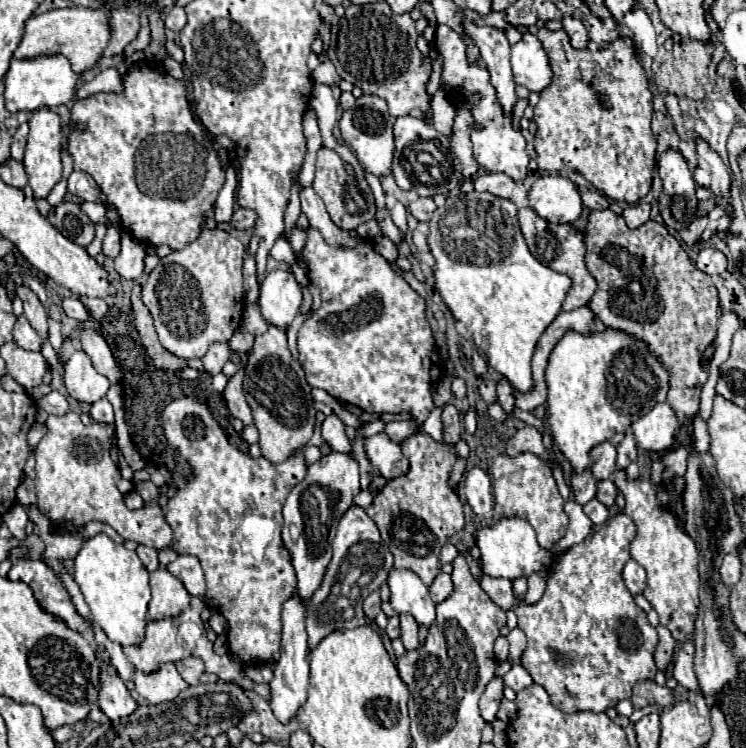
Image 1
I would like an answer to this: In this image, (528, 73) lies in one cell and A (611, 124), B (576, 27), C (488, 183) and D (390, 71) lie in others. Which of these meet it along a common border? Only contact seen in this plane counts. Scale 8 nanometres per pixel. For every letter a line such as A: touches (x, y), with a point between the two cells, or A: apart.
A: touches (548, 60)
B: apart
C: apart
D: apart

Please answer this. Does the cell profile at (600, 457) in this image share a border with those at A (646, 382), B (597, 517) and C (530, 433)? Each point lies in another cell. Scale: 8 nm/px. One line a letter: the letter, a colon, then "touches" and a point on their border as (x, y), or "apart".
A: touches (591, 450)
B: apart
C: apart

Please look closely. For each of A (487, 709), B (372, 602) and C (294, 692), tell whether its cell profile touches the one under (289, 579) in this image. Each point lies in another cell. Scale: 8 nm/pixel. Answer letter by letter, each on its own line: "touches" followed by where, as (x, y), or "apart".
A: apart
B: apart
C: touches (281, 625)

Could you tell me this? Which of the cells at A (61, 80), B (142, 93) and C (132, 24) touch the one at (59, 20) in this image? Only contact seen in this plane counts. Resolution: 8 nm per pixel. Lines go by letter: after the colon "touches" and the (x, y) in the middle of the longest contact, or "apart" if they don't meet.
A: touches (51, 54)
B: apart
C: touches (110, 32)

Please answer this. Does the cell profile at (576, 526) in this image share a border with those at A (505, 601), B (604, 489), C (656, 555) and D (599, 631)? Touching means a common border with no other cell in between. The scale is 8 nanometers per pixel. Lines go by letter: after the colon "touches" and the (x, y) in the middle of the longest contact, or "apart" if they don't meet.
A: apart
B: apart
C: apart
D: touches (575, 544)

